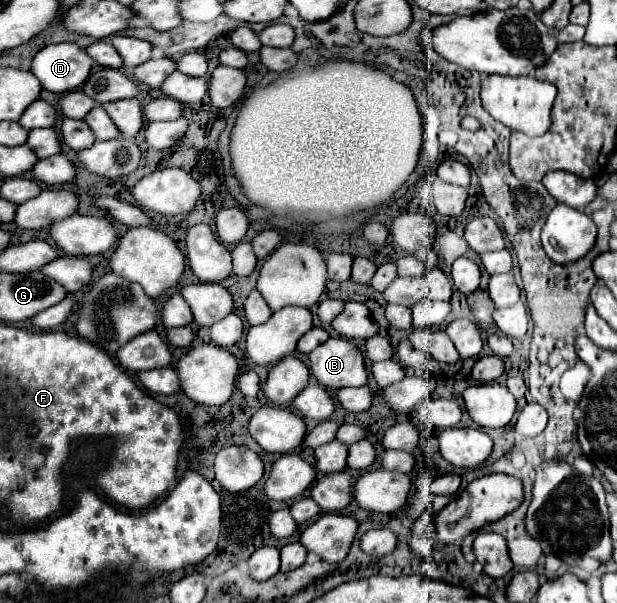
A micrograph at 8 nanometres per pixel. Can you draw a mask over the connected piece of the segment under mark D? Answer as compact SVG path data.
M72 42L44 46L32 60L32 74L50 92L76 90L90 74L92 58Z

